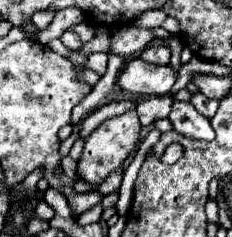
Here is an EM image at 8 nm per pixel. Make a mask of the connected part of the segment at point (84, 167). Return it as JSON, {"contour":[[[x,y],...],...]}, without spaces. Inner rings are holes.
{"contour":[[[129,110],[121,116],[105,120],[97,130],[93,130],[85,138],[85,148],[83,148],[83,154],[77,162],[77,176],[85,182],[101,184],[109,176],[109,172],[117,170],[127,160],[129,152],[135,148],[135,144],[139,140],[139,132],[141,132],[141,124],[139,124],[135,110]]]}

